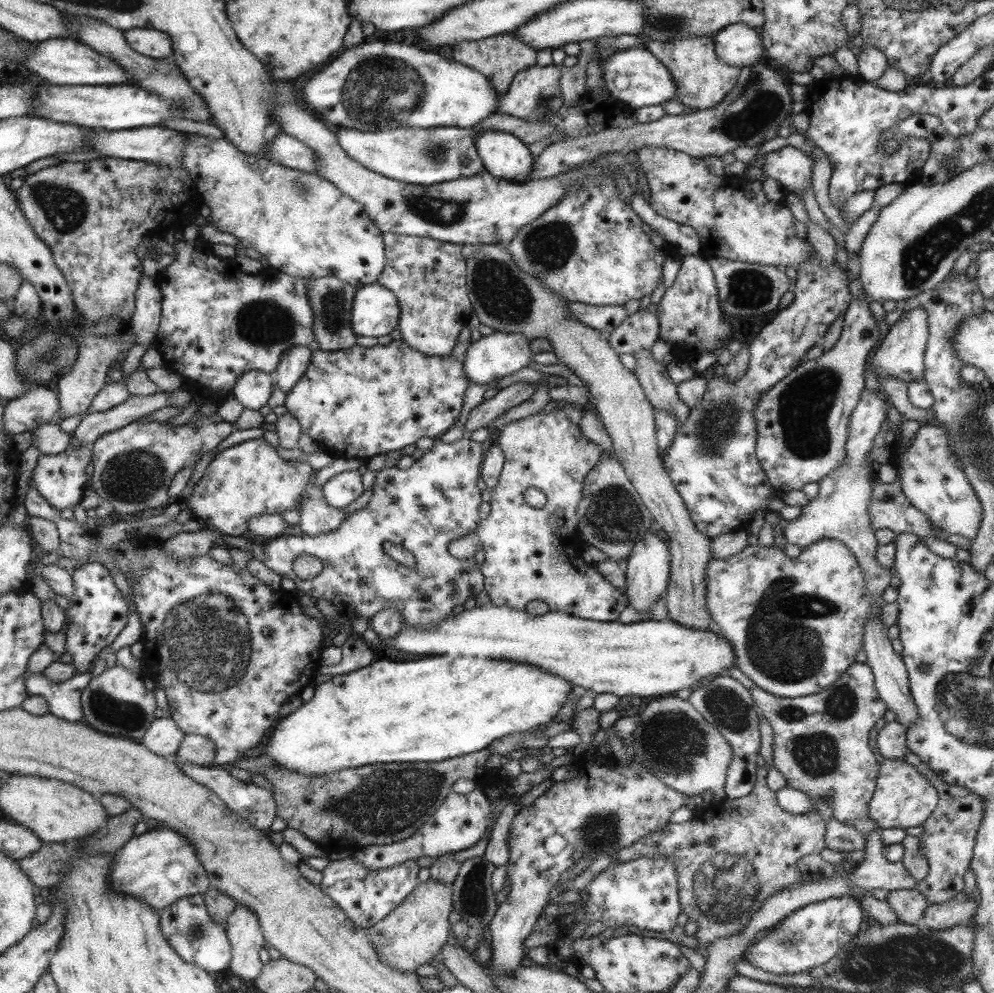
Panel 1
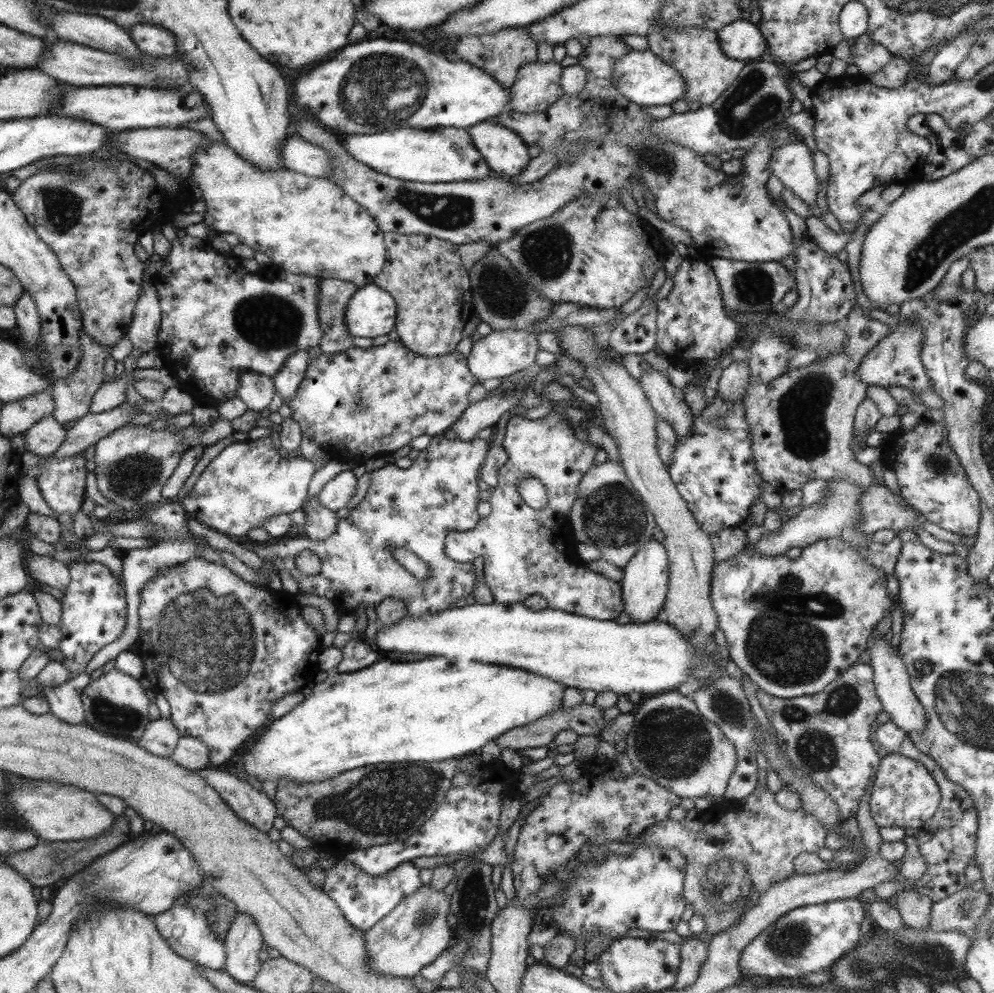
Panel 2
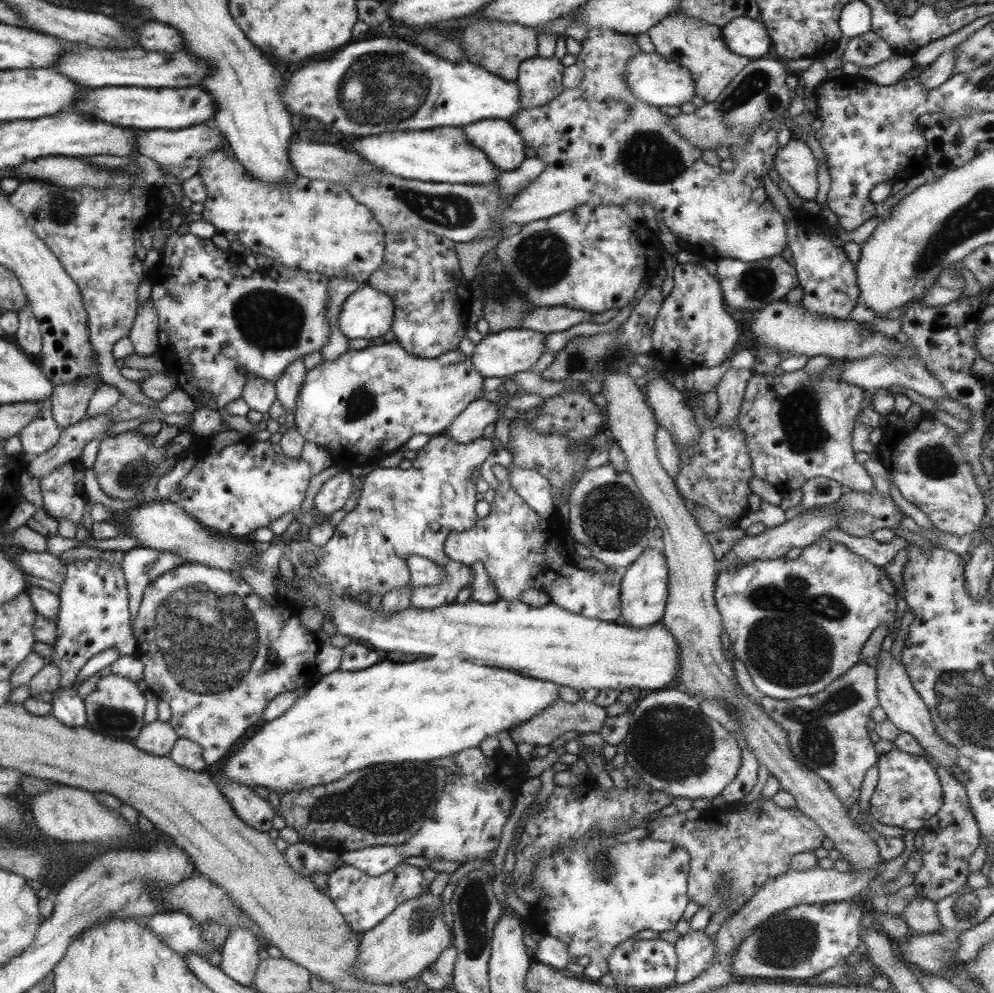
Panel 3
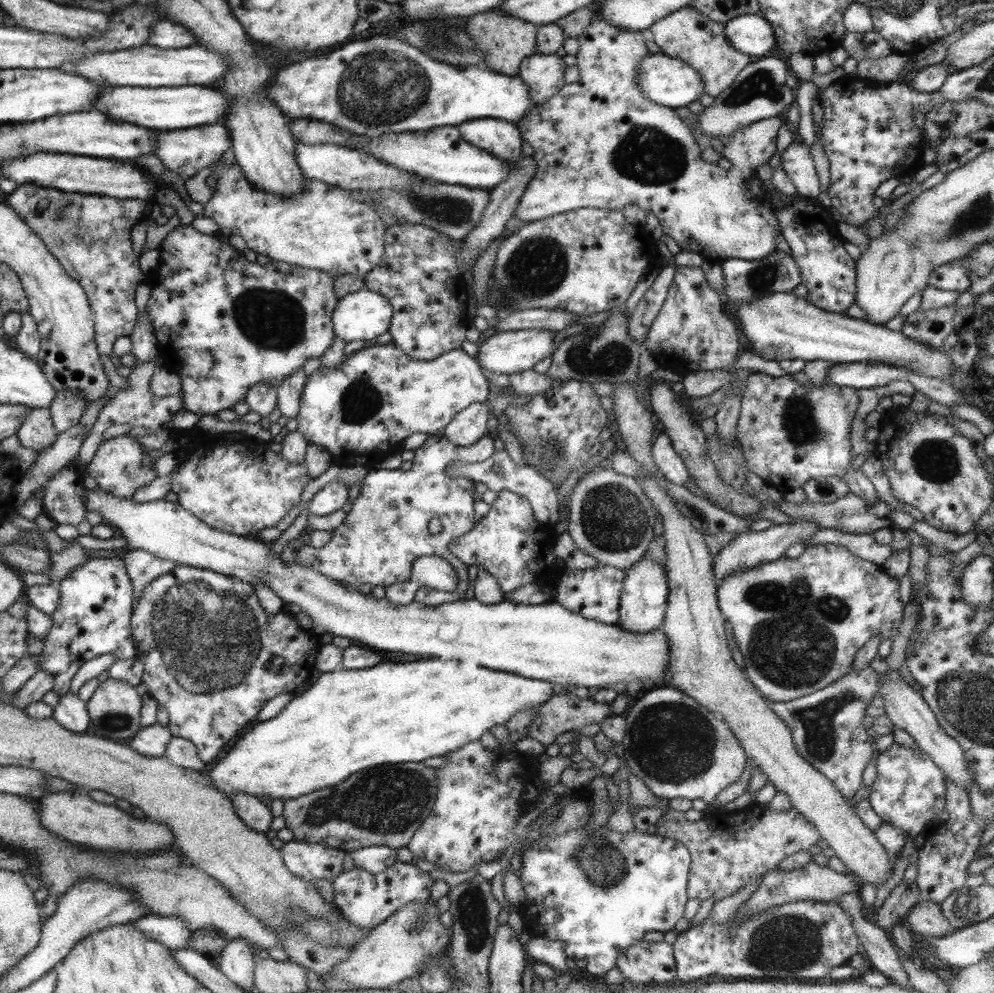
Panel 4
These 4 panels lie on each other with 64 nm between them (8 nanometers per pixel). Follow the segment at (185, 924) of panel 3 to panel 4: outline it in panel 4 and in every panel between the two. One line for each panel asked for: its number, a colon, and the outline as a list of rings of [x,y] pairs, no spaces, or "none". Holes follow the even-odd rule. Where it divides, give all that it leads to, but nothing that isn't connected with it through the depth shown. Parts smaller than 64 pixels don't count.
4: [[[143,916],[137,922],[131,922],[131,928],[143,934],[147,940],[161,944],[169,950],[185,950],[191,932],[185,928],[181,920],[175,918],[159,918],[159,916]]]

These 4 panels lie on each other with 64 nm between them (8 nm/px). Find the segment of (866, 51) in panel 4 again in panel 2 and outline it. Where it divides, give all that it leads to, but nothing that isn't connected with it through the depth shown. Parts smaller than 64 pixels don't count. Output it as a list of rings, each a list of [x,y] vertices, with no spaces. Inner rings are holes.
[[[861,34],[857,38],[851,40],[851,46],[849,46],[849,62],[843,62],[839,58],[835,58],[831,62],[831,68],[825,72],[827,76],[825,78],[837,78],[837,76],[843,76],[847,66],[853,64],[859,68],[859,74],[865,76],[865,74],[873,74],[877,70],[883,70],[885,64],[891,62],[891,54],[881,46],[881,42],[875,42],[871,40],[871,34]]]

